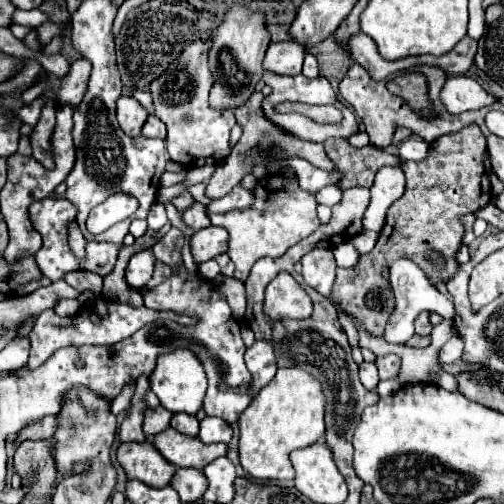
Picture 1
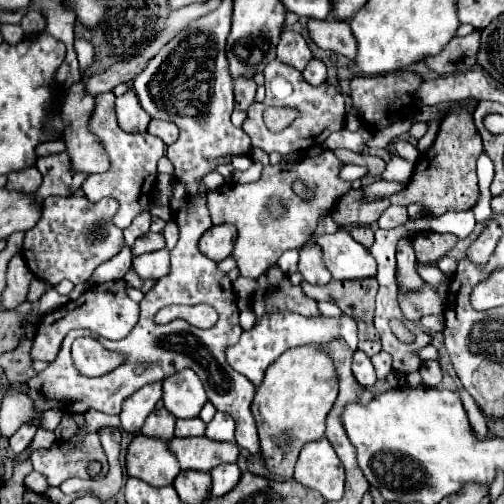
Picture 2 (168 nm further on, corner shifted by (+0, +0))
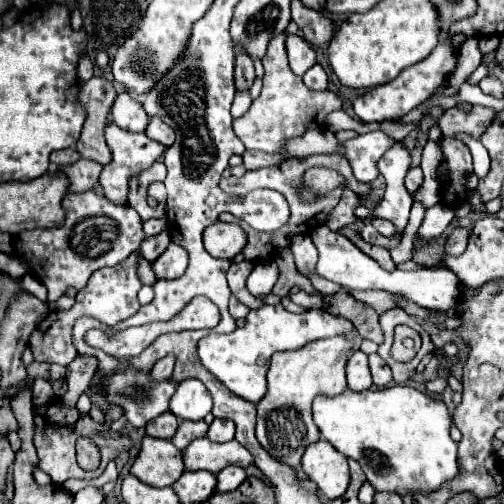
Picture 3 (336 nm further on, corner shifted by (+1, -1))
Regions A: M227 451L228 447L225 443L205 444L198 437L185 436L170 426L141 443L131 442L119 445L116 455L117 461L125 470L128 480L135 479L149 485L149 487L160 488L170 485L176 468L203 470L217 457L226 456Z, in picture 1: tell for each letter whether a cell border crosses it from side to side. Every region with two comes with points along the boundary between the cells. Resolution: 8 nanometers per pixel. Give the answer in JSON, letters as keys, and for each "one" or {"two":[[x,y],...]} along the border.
{"A":{"two":[[149,439],[162,454],[175,468]]}}

